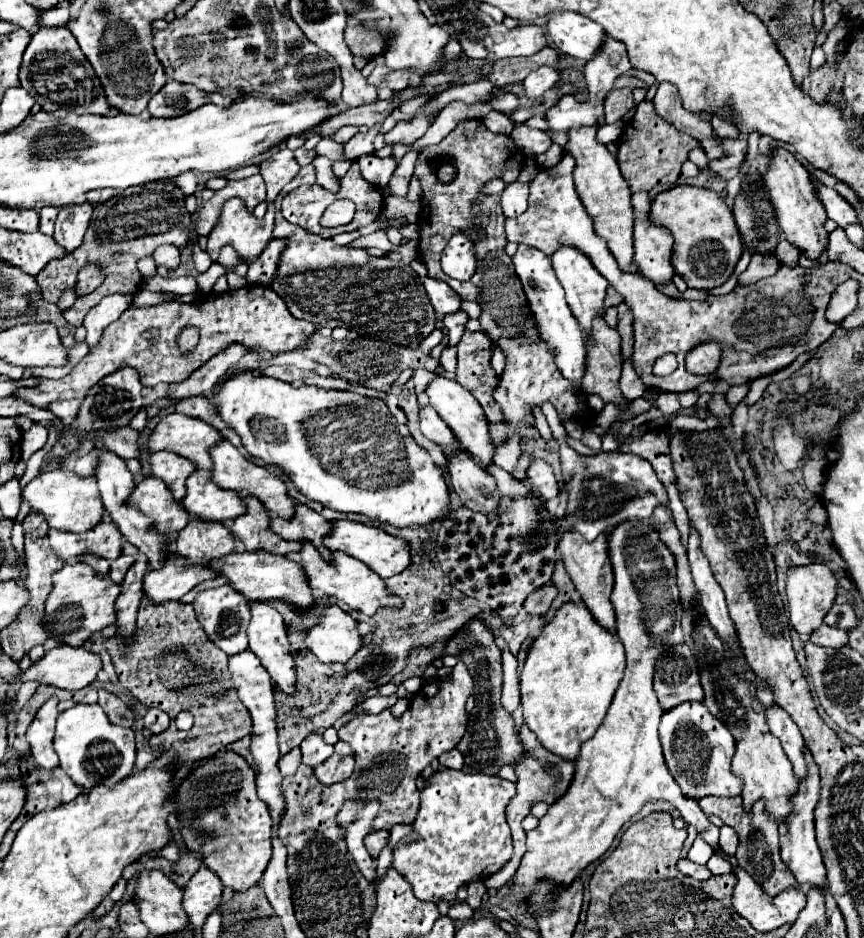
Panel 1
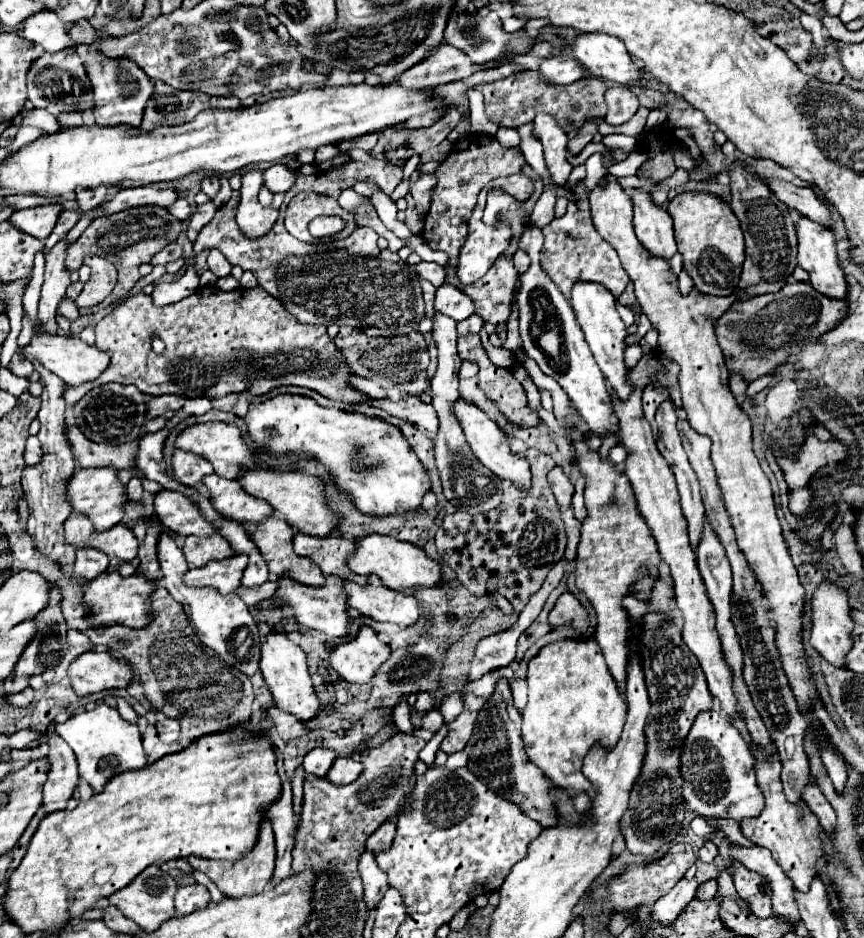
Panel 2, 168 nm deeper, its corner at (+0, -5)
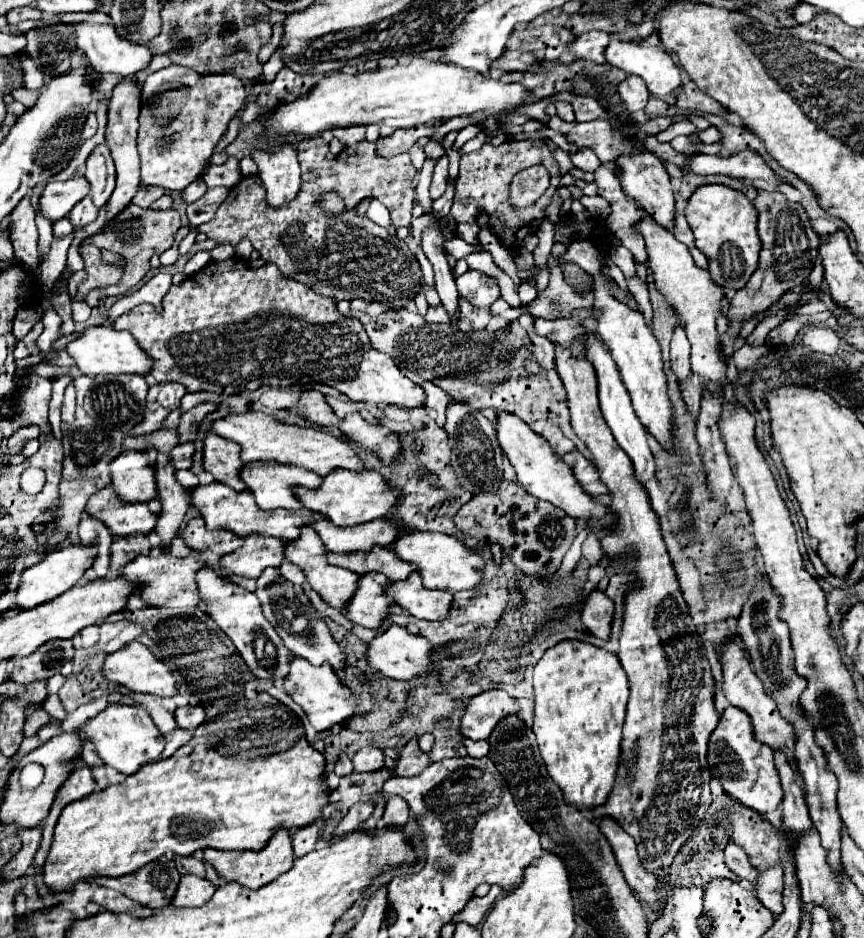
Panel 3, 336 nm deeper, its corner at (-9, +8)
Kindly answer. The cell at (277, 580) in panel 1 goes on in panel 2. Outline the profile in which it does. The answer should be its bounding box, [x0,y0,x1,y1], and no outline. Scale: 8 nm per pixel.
[272,575,348,637]

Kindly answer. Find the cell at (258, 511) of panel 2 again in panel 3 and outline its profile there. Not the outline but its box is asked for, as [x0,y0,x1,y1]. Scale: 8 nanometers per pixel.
[241,462,323,510]

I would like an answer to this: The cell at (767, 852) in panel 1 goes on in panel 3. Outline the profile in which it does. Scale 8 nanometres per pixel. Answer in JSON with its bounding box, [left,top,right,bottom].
[755,866,783,916]

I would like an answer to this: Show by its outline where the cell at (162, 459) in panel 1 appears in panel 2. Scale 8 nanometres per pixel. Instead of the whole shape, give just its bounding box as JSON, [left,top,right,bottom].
[172,451,212,497]

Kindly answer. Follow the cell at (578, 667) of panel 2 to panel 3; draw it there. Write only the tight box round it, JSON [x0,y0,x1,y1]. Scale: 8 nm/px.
[533,640,629,810]

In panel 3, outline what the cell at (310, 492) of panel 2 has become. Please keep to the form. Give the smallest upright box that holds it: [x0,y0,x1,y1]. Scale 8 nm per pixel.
[299,470,401,526]

